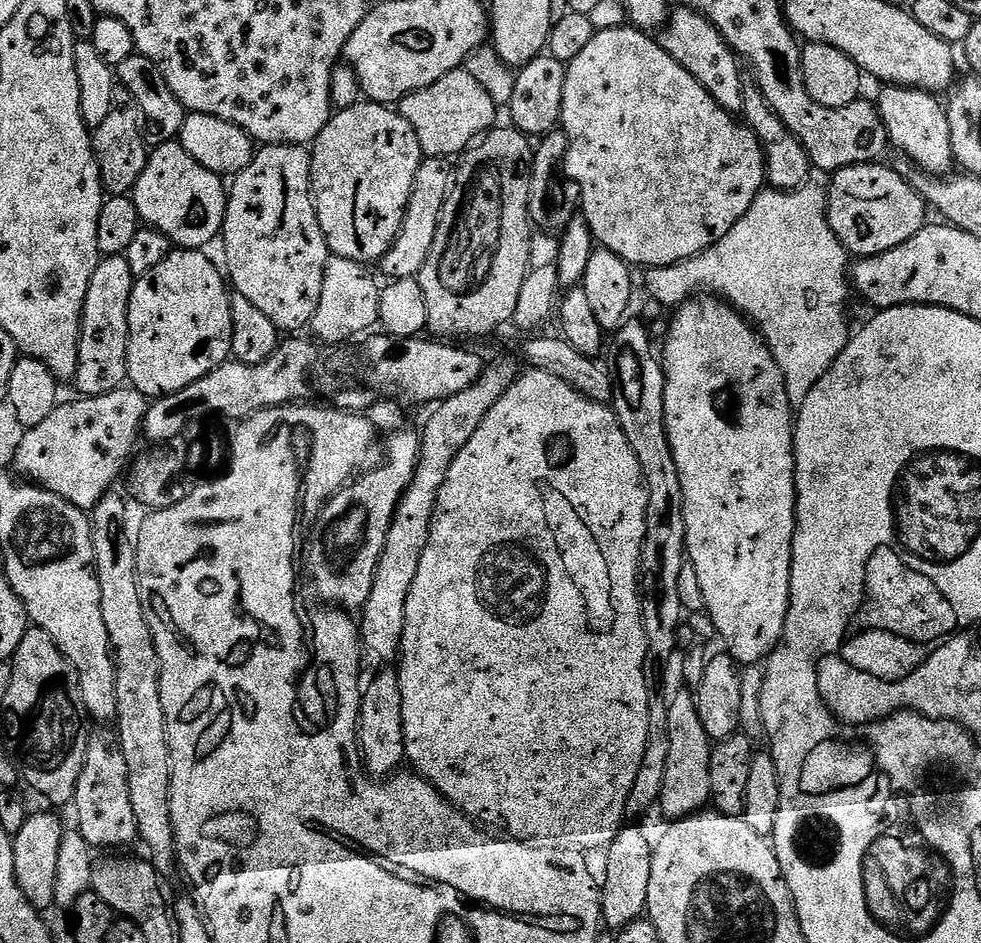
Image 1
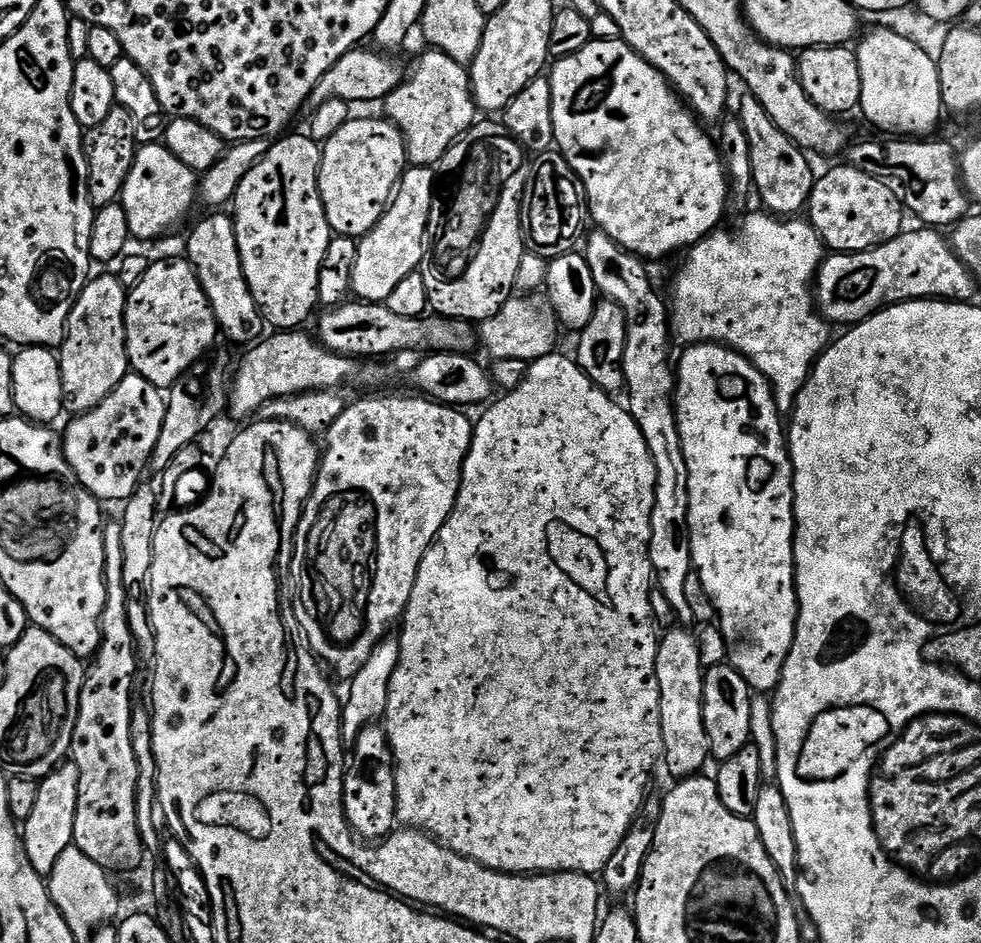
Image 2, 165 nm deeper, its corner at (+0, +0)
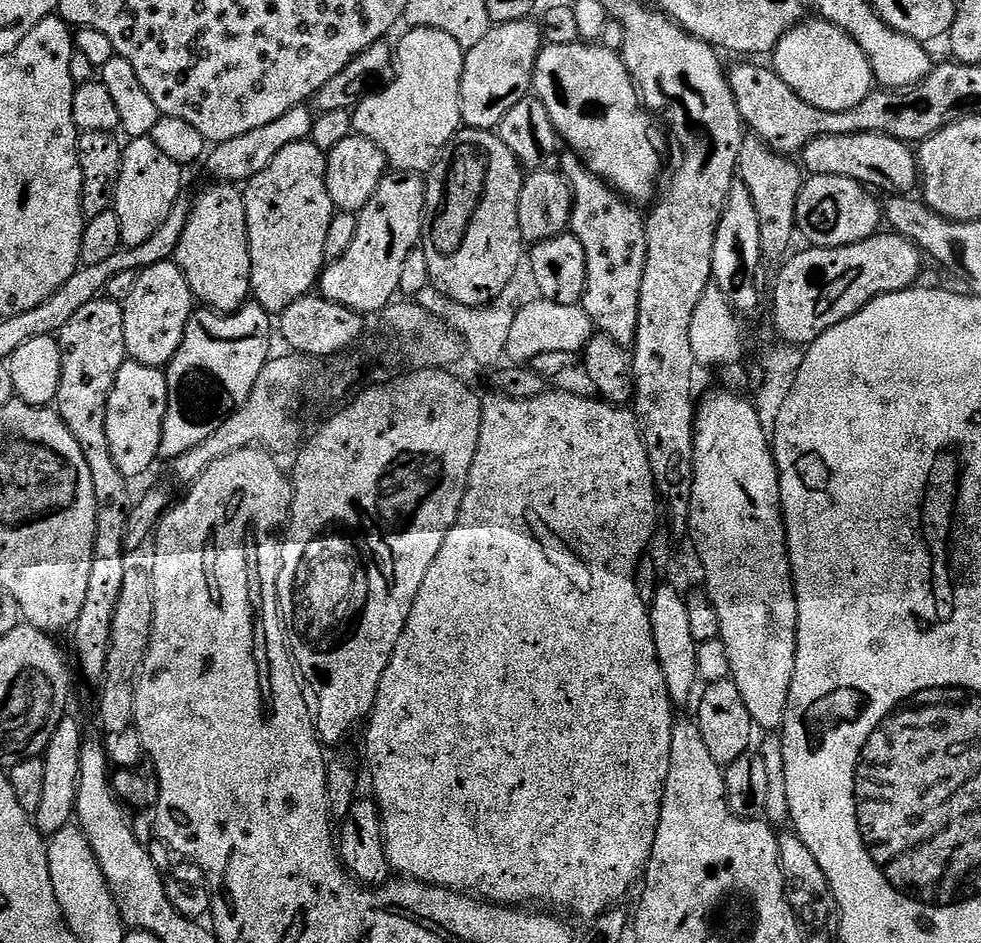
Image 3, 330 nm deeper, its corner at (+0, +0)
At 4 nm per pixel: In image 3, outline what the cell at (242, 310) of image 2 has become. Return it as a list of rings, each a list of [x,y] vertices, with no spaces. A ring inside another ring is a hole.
[[[216,186],[197,204],[191,205],[186,222],[186,230],[182,230],[182,238],[176,247],[174,263],[182,270],[186,282],[190,286],[193,297],[200,300],[213,312],[237,312],[249,303],[252,291],[252,263],[250,262],[250,246],[248,245],[248,219],[244,205],[244,193],[236,186]]]

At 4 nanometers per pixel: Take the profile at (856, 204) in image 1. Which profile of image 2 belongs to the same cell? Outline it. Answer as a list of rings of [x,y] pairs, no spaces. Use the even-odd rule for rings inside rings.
[[[851,166],[832,168],[812,186],[806,209],[810,223],[833,253],[865,252],[890,242],[905,227],[906,209],[899,198],[878,178]]]

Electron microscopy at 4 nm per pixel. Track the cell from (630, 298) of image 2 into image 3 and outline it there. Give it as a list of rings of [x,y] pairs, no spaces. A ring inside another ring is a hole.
[[[575,154],[567,155],[559,157],[558,168],[572,188],[571,235],[576,236],[578,242],[582,242],[582,250],[586,250],[588,291],[582,307],[588,313],[596,330],[599,330],[614,342],[618,342],[624,348],[631,349],[636,342],[642,274],[646,270],[646,258],[648,257],[646,220],[643,215],[639,216],[636,213],[639,211],[629,201],[625,200],[619,192],[609,188],[593,172],[589,172]]]

